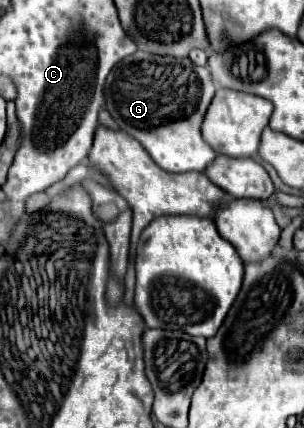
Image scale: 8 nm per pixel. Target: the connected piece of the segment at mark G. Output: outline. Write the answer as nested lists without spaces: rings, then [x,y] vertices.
[[[137,51],[117,63],[105,83],[107,111],[111,113],[115,123],[121,127],[121,131],[135,137],[151,155],[151,159],[169,173],[205,171],[207,165],[211,165],[211,161],[217,157],[217,153],[203,141],[201,135],[201,123],[213,95],[215,83],[211,81],[211,73],[207,67],[195,65],[189,57],[161,57],[145,51]]]

